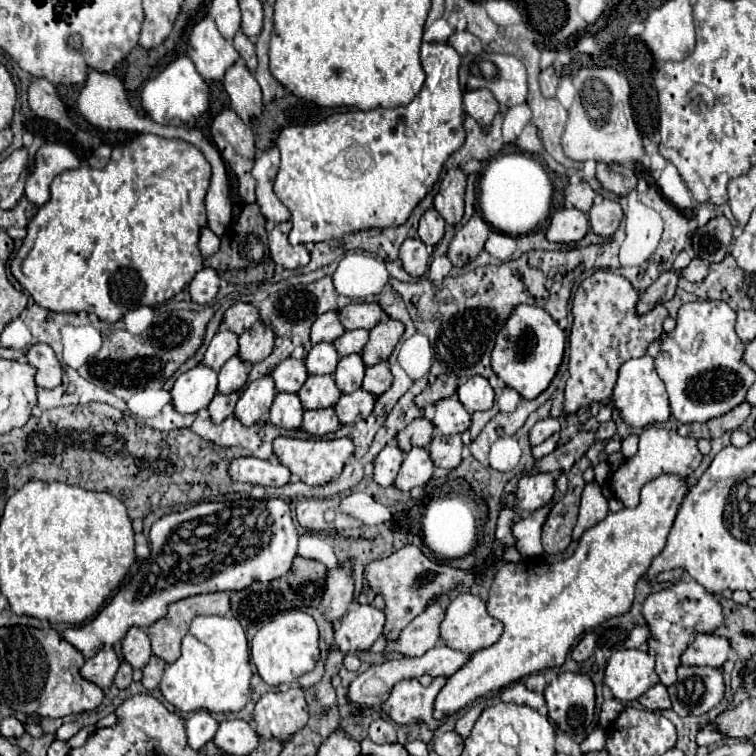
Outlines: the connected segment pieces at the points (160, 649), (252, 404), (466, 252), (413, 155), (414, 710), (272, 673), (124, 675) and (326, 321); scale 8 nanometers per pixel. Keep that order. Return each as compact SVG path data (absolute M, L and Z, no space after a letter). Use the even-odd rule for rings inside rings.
M226 592L198 594L168 606L168 614L156 620L146 628L146 634L152 642L152 652L166 660L168 664L180 658L180 642L190 626L190 622L200 614L218 614L224 616L230 612L230 598Z
M270 376L250 382L244 392L240 392L240 400L234 408L234 418L240 420L244 426L252 426L266 418L272 400L276 396L276 388Z
M474 214L452 238L448 248L450 262L454 266L464 266L472 262L482 252L488 234L490 234L490 224L480 214Z
M424 42L420 56L426 72L426 82L410 104L392 110L376 108L366 112L364 110L336 112L318 124L286 126L280 132L276 146L280 148L282 164L274 182L274 192L282 200L282 204L292 212L290 244L308 244L308 242L316 244L368 228L402 226L412 214L412 210L416 208L416 204L434 188L436 180L440 178L444 162L466 140L462 88L464 90L488 88L498 100L498 104L506 108L526 102L526 94L528 94L526 68L522 60L518 60L516 56L482 52L478 56L466 54L464 58L460 58L460 54L452 46L442 42Z
M438 676L430 686L422 686L420 682L412 684L412 698L388 698L382 708L388 712L388 716L396 724L410 724L414 720L422 720L430 730L438 730L442 722L436 722L432 718L432 706L436 700L436 694L444 686L446 678Z
M286 610L272 616L260 625L260 630L254 634L250 642L250 654L258 668L260 678L270 686L292 684L302 674L310 672L320 656L318 650L318 626L314 618L306 611Z
M122 662L114 676L114 684L122 690L122 688L128 688L130 682L132 682L132 666L128 662Z
M324 312L314 324L312 324L312 332L310 332L310 340L312 344L318 342L334 342L336 338L340 338L344 334L344 326L338 320L336 312Z

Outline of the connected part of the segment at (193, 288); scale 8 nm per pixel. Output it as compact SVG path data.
M204 268L190 282L190 296L196 304L208 304L216 296L218 286L220 286L218 272L212 268Z

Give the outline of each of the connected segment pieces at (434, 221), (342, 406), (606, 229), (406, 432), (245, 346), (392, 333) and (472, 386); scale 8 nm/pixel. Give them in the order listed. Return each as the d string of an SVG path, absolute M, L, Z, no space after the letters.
M430 208L420 218L418 236L426 246L436 246L444 238L444 224L444 218L434 208Z
M356 390L350 394L342 394L338 404L334 406L336 416L342 424L352 424L366 418L374 408L374 396L366 390Z
M602 200L590 208L588 218L592 232L602 238L608 238L616 232L622 222L622 206L614 200Z
M416 418L414 422L410 422L402 432L396 434L396 440L398 440L398 448L402 452L408 452L412 450L414 446L422 446L426 448L432 440L432 432L434 432L434 426L430 420L426 418Z
M254 322L250 330L238 336L238 356L250 364L262 362L274 348L274 332L262 322Z
M384 316L370 330L370 340L366 342L366 346L362 350L362 362L364 362L364 366L374 366L378 362L386 362L390 352L394 350L394 346L398 344L402 334L404 334L404 324Z
M482 376L468 378L462 386L458 386L456 394L468 412L488 410L494 404L494 390L490 388L488 380Z

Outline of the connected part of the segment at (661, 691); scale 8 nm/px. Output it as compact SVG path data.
M664 684L652 686L648 692L644 692L644 694L638 698L638 702L640 702L644 708L648 708L648 710L666 710L666 708L672 706L672 704L670 704L670 696L668 696Z

